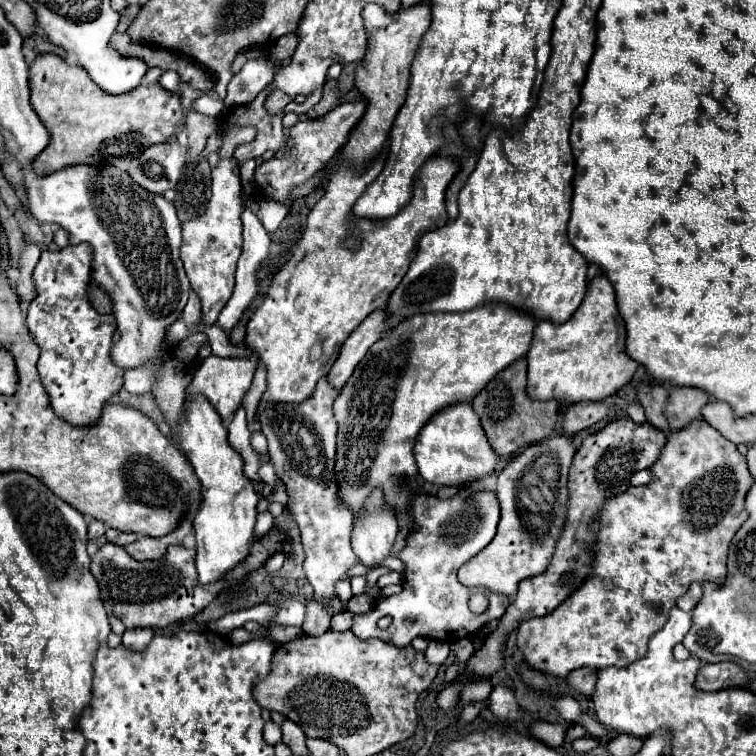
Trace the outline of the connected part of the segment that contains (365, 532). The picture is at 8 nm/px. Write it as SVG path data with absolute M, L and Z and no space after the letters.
M373 489L363 509L355 515L351 545L359 561L367 567L379 563L387 555L393 555L393 543L397 535L395 511L385 505L381 489Z

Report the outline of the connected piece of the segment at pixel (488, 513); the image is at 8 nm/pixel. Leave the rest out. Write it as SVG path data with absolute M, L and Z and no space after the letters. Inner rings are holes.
M477 489L475 493L459 491L449 499L437 499L433 495L421 493L411 501L407 511L413 519L413 531L407 537L407 545L399 551L399 559L405 565L403 589L397 595L377 599L367 613L353 615L351 631L361 639L379 637L397 647L409 645L413 641L411 637L427 637L453 643L457 639L475 635L491 619L503 617L503 613L511 605L511 599L507 595L491 593L485 587L465 587L457 581L459 565L469 561L495 537L499 523L499 501L495 493L489 489ZM471 593L483 593L489 597L489 609L483 615L469 611L467 601ZM383 615L393 617L389 629L377 627L377 621Z

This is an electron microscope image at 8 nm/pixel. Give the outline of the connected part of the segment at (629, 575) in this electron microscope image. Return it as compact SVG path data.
M699 419L699 421L691 421L689 425L685 425L679 431L671 431L671 435L667 437L667 443L663 447L663 451L659 453L657 461L651 465L651 483L647 485L639 485L639 487L629 487L627 491L615 495L613 499L609 499L603 509L599 511L599 531L597 531L597 541L593 543L593 551L595 551L595 561L593 561L593 571L591 575L583 581L581 587L577 587L577 591L567 597L553 613L545 615L545 617L537 617L537 619L527 619L519 625L517 629L517 647L523 655L523 661L527 665L531 665L537 671L545 671L549 675L561 677L565 679L573 669L577 667L593 667L593 669L605 669L605 667L627 667L633 661L645 657L647 653L647 641L653 633L657 633L667 617L669 617L669 609L675 605L677 597L681 597L685 593L685 589L689 587L689 583L693 581L711 581L711 583L723 583L725 581L725 573L727 573L727 547L733 539L733 535L739 531L739 527L747 521L747 513L745 513L745 495L753 483L753 477L749 475L747 469L747 461L745 457L737 451L737 445L731 443L729 439L725 439L715 427L711 427L707 421Z

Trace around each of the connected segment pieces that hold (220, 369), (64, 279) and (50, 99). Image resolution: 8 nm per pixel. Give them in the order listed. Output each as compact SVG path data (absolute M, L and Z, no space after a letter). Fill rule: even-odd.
M251 351L249 357L231 357L231 359L223 359L223 357L217 357L217 355L209 355L207 359L201 361L201 365L195 369L195 375L193 375L193 381L189 385L189 395L193 393L203 393L211 405L215 405L217 413L221 415L221 419L225 421L229 415L233 415L237 411L237 407L241 405L243 401L243 395L245 391L249 389L251 385L251 379L253 379L253 373L257 369L257 363L259 363L259 355L255 351Z
M89 243L69 245L61 251L43 251L33 273L39 295L27 313L27 327L41 347L37 369L55 415L71 425L85 427L99 421L103 407L123 385L123 369L117 369L109 357L115 317L97 313L87 301L91 261L93 249Z
M41 55L33 61L29 69L29 87L31 87L31 105L35 113L41 115L43 123L51 133L51 145L47 145L47 149L35 159L37 175L49 175L57 169L75 163L93 163L93 165L111 163L121 169L127 169L129 163L147 147L155 143L167 143L175 139L177 133L183 129L185 113L179 93L165 91L159 83L151 83L151 85L139 85L129 93L109 95L93 83L93 79L83 67L73 65L57 55Z

